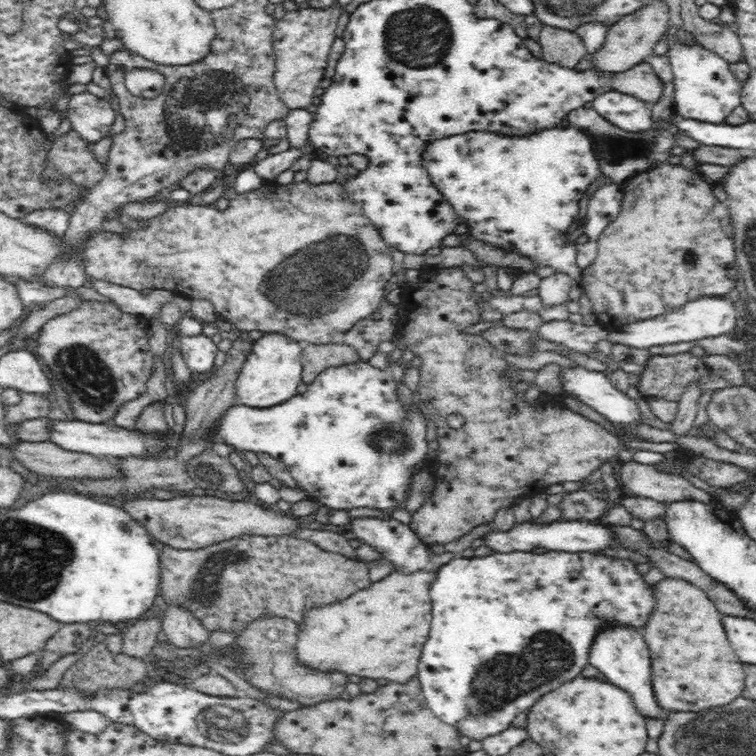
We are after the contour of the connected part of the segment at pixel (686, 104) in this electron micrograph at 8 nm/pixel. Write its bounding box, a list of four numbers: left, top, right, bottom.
[668,46,742,123]

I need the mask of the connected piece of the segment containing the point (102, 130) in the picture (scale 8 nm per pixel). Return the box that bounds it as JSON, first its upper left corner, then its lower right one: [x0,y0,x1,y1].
[67,90,116,142]

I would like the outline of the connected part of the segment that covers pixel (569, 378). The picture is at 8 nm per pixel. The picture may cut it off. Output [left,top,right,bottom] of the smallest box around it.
[562,368,644,425]

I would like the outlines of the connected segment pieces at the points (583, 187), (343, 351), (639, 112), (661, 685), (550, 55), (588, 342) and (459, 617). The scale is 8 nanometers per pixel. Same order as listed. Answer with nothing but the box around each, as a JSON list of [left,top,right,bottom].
[[422,125,601,285],[301,341,360,385],[592,89,652,132],[644,577,745,712],[539,25,589,69],[539,321,608,354],[418,551,652,742]]

